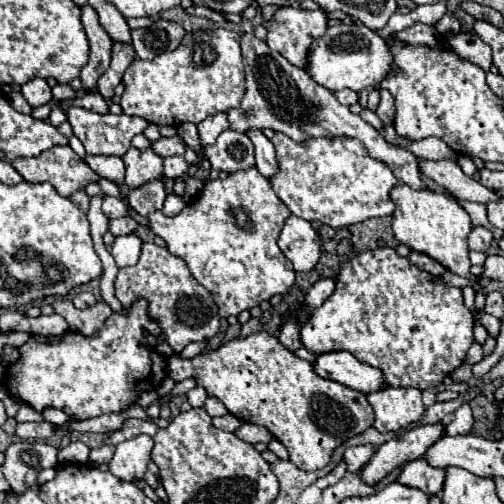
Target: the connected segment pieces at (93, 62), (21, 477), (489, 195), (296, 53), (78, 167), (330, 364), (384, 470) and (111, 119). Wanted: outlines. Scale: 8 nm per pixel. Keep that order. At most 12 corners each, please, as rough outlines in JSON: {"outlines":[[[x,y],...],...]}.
{"outlines":[[[90,5],[82,7],[82,27],[90,41],[90,61],[80,79],[96,91],[110,65],[114,41]],[[18,441],[2,465],[12,491],[26,491],[58,465],[58,447]],[[452,159],[418,161],[420,171],[456,199],[488,203],[498,195]],[[280,7],[268,47],[306,69],[306,47],[326,33],[324,11]],[[68,145],[12,165],[62,197],[102,179]],[[348,351],[318,353],[314,373],[370,393],[382,373]],[[444,425],[400,431],[362,469],[376,483],[392,469],[424,457]],[[72,105],[66,117],[92,155],[124,155],[142,117]]]}

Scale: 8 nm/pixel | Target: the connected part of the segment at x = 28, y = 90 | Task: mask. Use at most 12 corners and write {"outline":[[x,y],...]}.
{"outline":[[44,79],[22,85],[22,95],[32,107],[52,99],[52,89]]}

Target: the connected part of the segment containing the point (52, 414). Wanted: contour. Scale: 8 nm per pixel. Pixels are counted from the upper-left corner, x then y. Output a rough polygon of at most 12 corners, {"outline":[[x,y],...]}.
{"outline":[[46,409],[42,411],[44,419],[62,425],[70,423],[72,419],[58,411],[58,409]]}

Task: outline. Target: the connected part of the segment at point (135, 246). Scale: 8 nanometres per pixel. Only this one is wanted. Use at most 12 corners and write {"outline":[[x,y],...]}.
{"outline":[[116,237],[110,253],[118,267],[138,261],[142,241]]}

